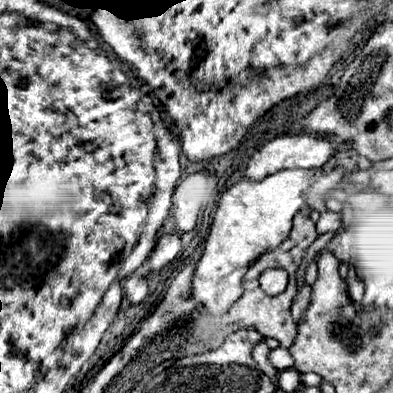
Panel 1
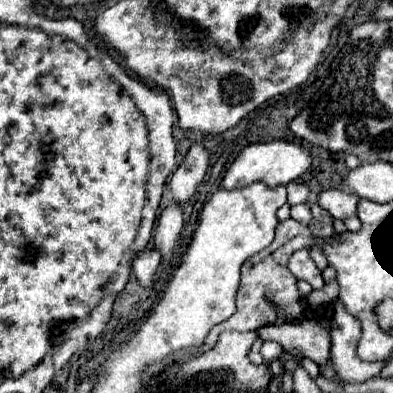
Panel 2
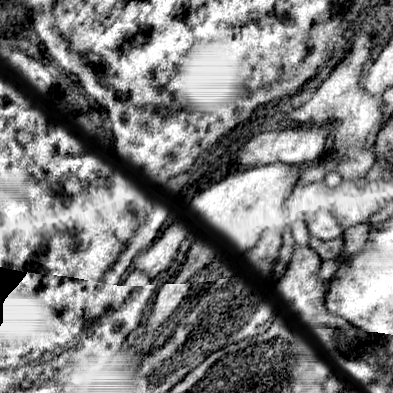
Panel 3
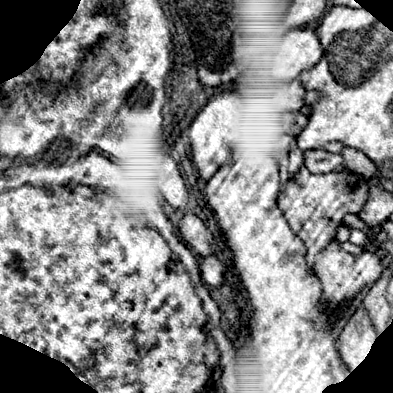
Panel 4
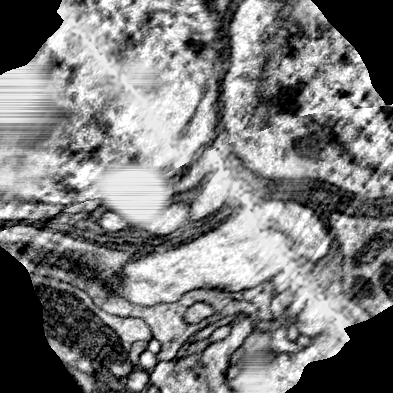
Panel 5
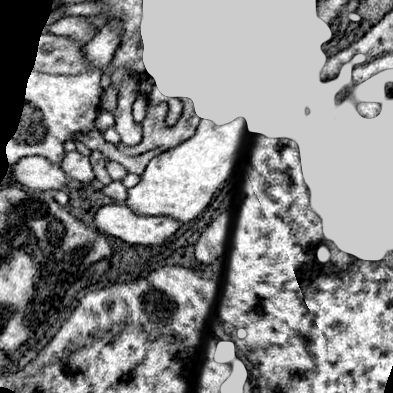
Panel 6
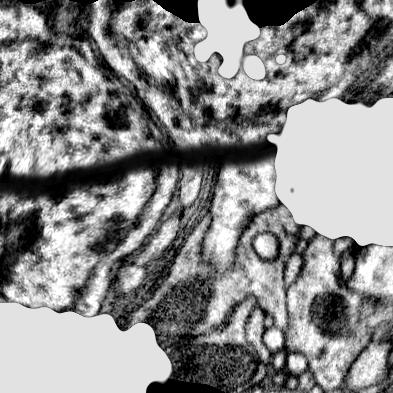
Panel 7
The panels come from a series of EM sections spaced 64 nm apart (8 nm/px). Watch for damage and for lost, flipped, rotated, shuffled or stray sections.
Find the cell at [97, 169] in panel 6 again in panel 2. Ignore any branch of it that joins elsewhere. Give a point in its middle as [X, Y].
[322, 225]

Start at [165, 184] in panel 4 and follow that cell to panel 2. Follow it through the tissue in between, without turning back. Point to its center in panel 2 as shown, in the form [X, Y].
[192, 171]

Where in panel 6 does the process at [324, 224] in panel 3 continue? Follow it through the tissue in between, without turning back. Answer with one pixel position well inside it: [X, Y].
[116, 170]

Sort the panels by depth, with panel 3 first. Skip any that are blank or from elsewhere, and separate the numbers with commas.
3, 7, 1, 5, 6, 2, 4

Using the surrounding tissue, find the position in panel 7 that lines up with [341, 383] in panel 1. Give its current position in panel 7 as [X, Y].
[316, 364]

